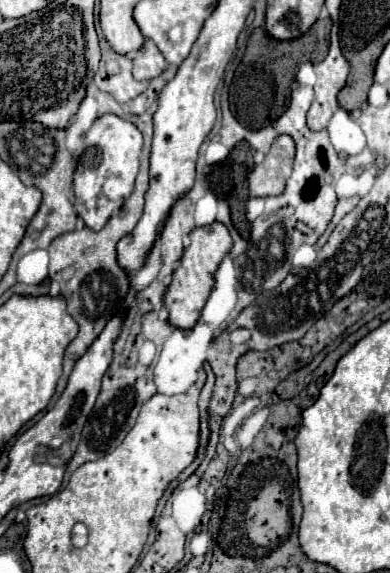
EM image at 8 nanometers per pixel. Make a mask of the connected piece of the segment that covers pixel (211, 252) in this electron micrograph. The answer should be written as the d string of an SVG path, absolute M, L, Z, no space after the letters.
M211 223L207 227L197 227L189 233L189 245L183 253L183 259L179 267L173 273L173 281L165 293L165 307L169 311L169 323L179 329L191 329L199 315L201 309L213 289L213 273L217 271L221 259L229 253L233 247L233 239L223 223Z

